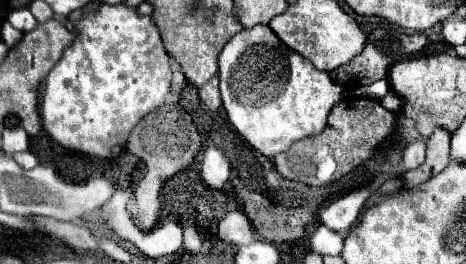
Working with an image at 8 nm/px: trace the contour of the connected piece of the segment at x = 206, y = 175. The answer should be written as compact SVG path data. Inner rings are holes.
M209 146L203 152L203 160L201 160L201 176L205 180L207 186L221 190L229 176L231 176L231 164L229 160L223 156L223 152L215 146Z

